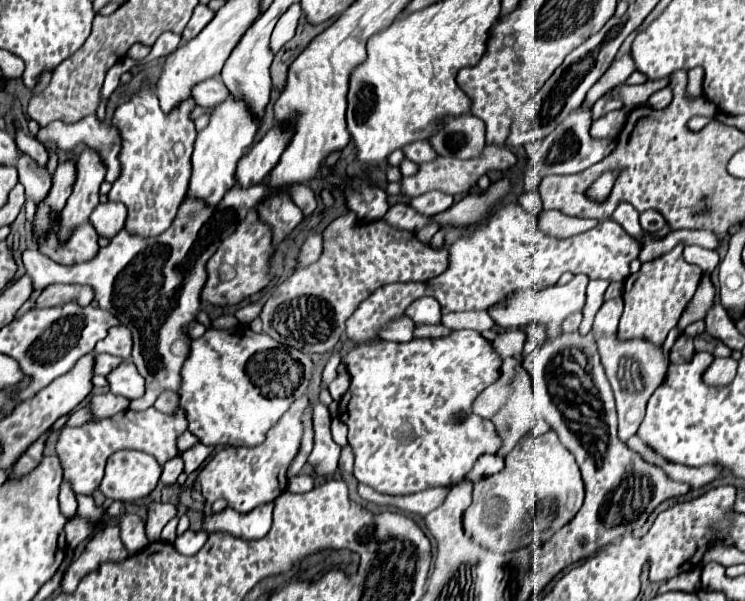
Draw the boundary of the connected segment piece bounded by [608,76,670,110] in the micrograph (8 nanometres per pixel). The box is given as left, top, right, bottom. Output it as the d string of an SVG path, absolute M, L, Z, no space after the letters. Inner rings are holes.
M670 77L662 78L662 80L648 80L648 82L644 82L644 84L640 84L640 86L628 86L628 84L620 84L620 86L614 86L608 94L610 96L614 96L614 98L620 98L624 104L626 104L626 108L628 110L632 110L632 108L636 108L636 106L642 106L642 104L646 104L646 100L648 100L648 96L650 94L654 94L656 90L660 90L660 88L664 88L666 84L670 81Z

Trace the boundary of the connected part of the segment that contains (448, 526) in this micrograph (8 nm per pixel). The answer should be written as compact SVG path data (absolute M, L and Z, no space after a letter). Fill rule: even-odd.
M464 480L450 488L442 506L426 514L426 524L434 538L448 538L448 534L462 534L462 514L472 502L474 484Z

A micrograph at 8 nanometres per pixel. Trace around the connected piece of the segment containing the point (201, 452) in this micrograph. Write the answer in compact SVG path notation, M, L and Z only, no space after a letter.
M196 444L196 446L192 446L190 450L186 450L186 452L182 454L182 460L184 460L184 472L186 472L186 474L194 472L194 470L210 456L212 450L214 450L212 446L204 446L204 444Z

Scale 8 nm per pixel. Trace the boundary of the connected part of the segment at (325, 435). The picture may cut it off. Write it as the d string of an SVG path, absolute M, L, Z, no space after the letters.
M324 404L314 408L314 450L308 462L314 466L314 474L324 478L338 472L340 446L332 440L330 432L330 412Z

